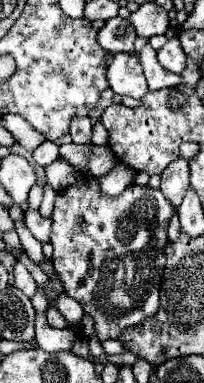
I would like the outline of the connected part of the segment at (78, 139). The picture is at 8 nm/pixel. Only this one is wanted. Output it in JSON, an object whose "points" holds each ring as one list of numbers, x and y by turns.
{"points":[[73,118,71,120,71,130,69,130,71,138,75,144,89,144,91,142,91,120,85,118]]}

